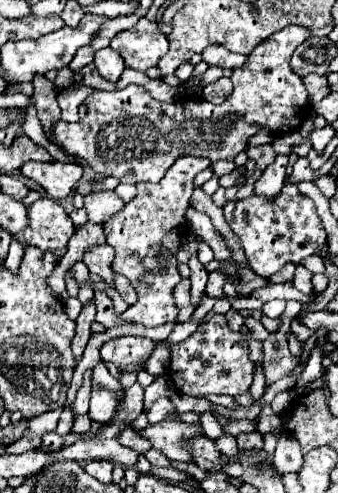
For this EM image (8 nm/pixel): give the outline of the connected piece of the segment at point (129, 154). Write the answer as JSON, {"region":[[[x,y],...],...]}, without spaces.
{"region":[[[289,25],[281,29],[277,35],[271,35],[269,39],[261,41],[253,53],[249,55],[247,63],[232,71],[231,81],[233,91],[221,105],[213,105],[209,101],[201,99],[189,99],[179,97],[177,101],[157,101],[153,99],[143,87],[127,87],[123,91],[95,91],[87,97],[87,117],[77,123],[57,121],[49,129],[45,129],[45,137],[55,143],[57,147],[63,147],[67,153],[73,153],[81,159],[85,159],[93,171],[101,175],[113,175],[119,181],[159,181],[165,171],[173,165],[173,161],[185,153],[195,157],[209,157],[213,163],[219,159],[229,159],[241,151],[245,151],[247,137],[257,133],[257,129],[265,127],[271,133],[289,133],[295,131],[303,119],[307,117],[309,107],[309,93],[303,85],[303,77],[299,77],[289,61],[297,45],[301,45],[305,39],[313,37],[309,27],[303,25]]]}

